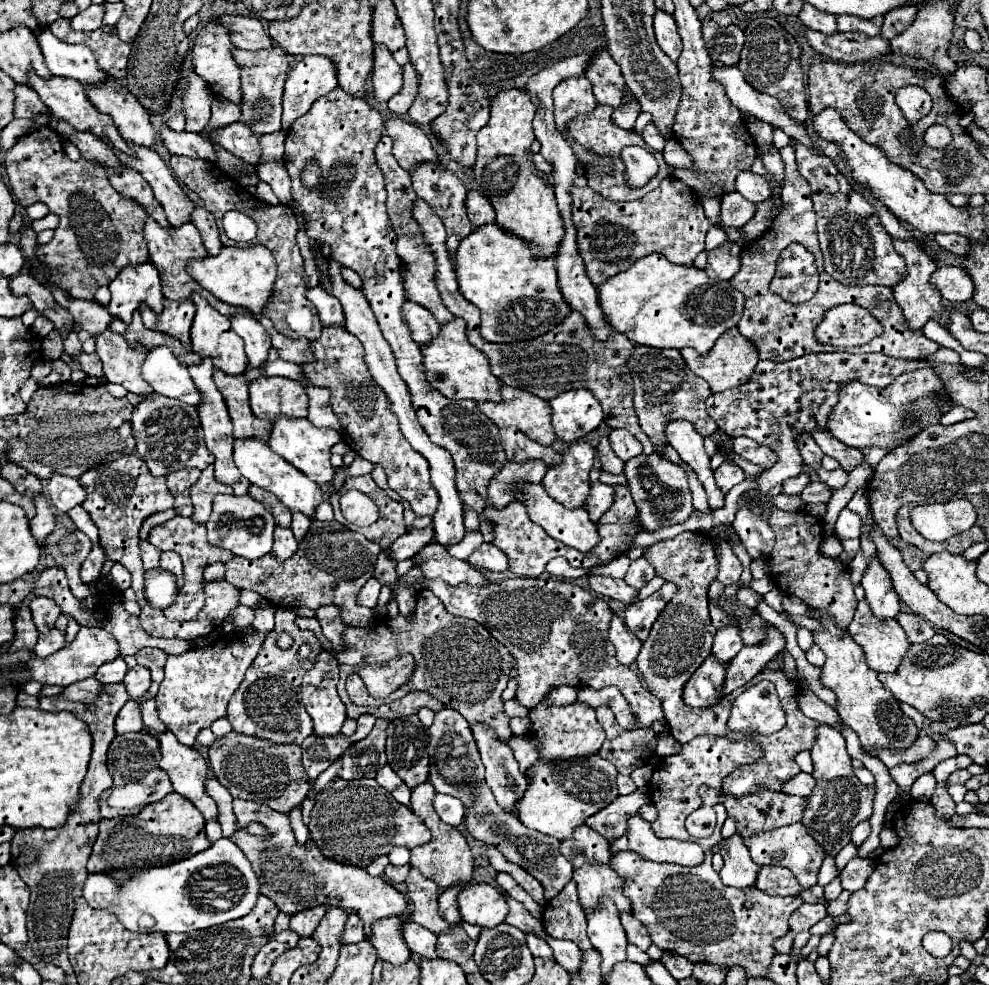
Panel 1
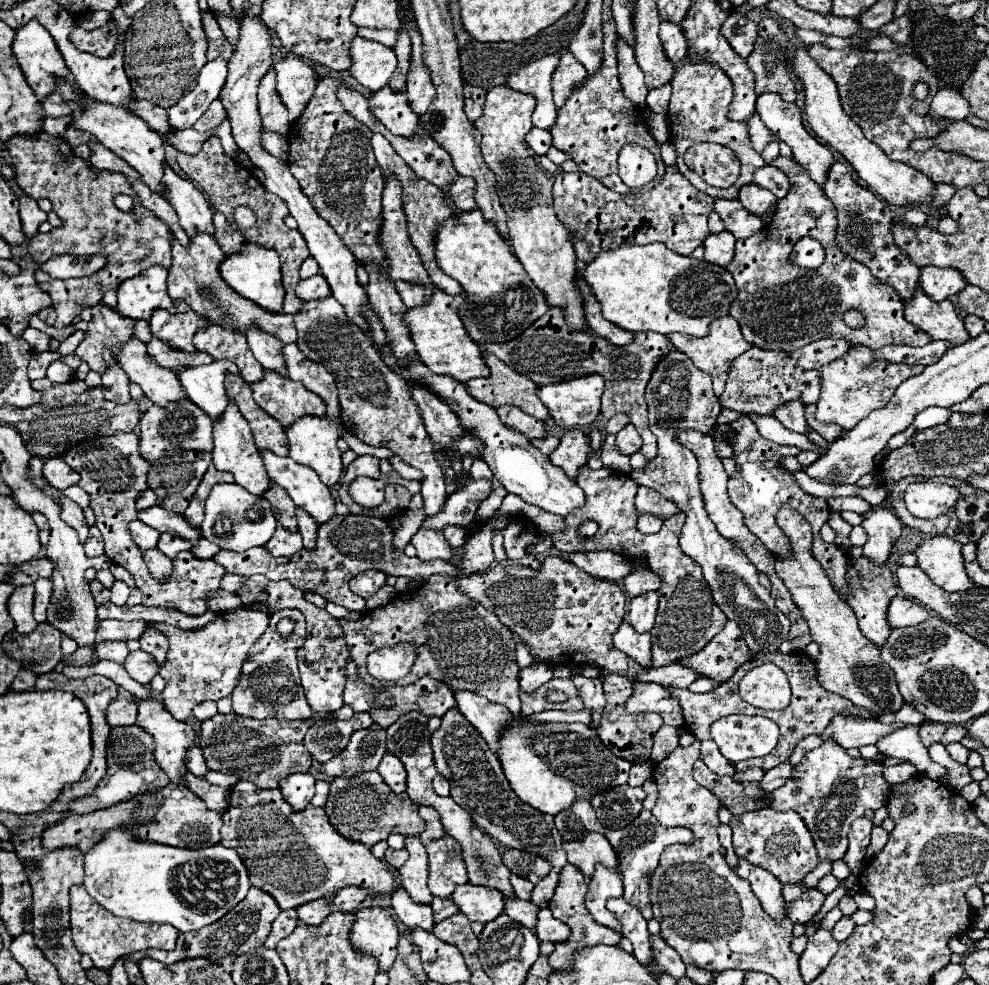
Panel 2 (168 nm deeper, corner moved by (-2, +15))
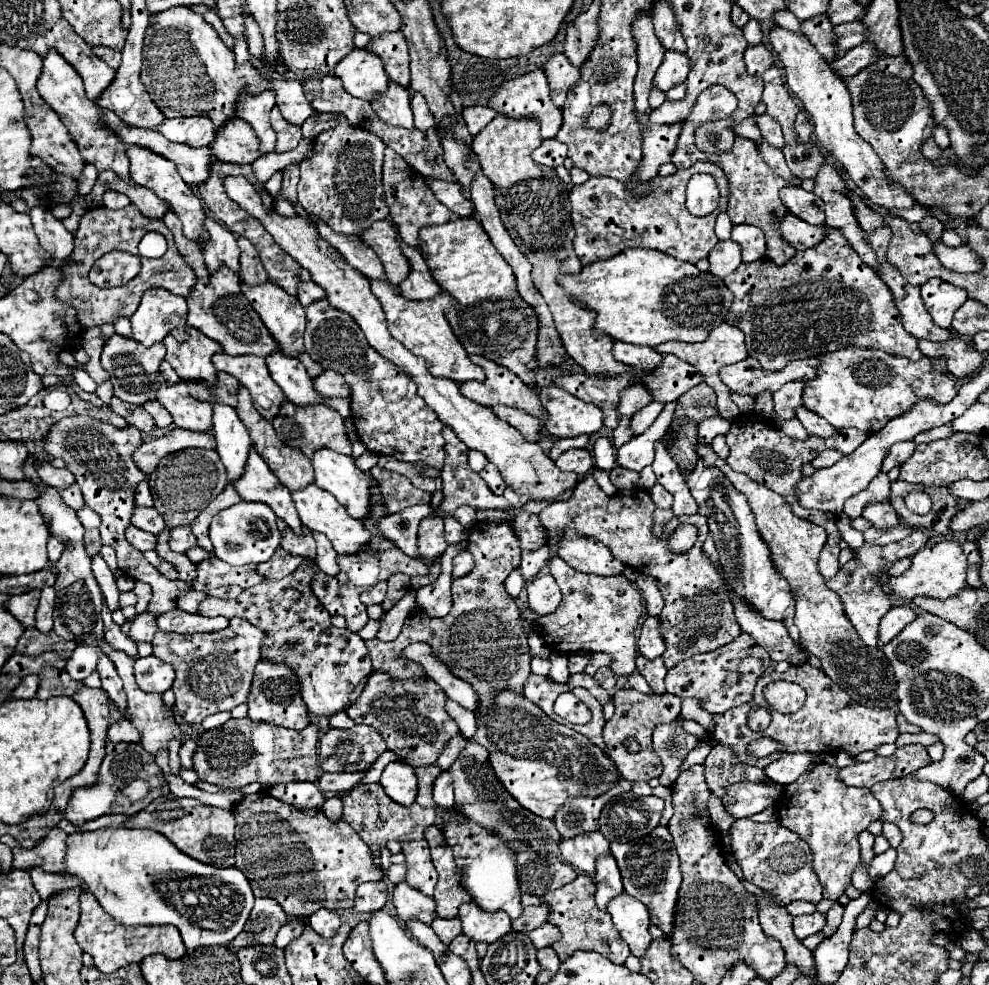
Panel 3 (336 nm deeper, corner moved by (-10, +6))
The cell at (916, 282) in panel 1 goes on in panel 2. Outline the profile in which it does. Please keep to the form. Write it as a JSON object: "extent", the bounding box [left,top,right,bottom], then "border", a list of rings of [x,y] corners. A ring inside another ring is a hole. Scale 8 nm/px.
{"extent":[904,286,970,346],"border":[[[916,286],[914,298],[904,302],[904,316],[908,322],[928,332],[932,340],[948,340],[956,346],[970,338],[956,306],[950,300],[930,300],[920,286]]]}

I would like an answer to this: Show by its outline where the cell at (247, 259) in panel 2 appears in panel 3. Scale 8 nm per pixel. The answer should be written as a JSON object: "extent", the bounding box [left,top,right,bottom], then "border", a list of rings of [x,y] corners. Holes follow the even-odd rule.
{"extent":[242,281,306,357],"border":[[[272,281],[256,285],[256,287],[242,285],[242,293],[252,303],[254,311],[260,315],[260,319],[264,321],[264,325],[268,327],[270,335],[278,343],[278,351],[280,353],[290,355],[290,357],[298,357],[300,353],[304,353],[304,341],[302,341],[302,333],[304,333],[304,325],[306,325],[304,307],[300,305],[300,301],[294,295],[288,295],[286,291],[282,291]]]}

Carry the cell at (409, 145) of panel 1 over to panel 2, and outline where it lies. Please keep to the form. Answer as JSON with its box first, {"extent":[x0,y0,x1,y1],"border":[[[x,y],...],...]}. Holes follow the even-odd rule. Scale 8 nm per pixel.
{"extent":[370,86,420,136],"border":[[[388,86],[374,92],[370,98],[370,112],[396,136],[414,136],[420,118],[410,108],[404,92],[394,92]]]}

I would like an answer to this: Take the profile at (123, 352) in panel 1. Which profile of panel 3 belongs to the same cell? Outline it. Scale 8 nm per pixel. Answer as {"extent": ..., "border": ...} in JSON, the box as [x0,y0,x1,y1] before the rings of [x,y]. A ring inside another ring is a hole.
{"extent":[158,375,212,431],"border":[[[158,375],[158,403],[164,405],[174,417],[174,425],[188,431],[212,431],[212,405],[202,403],[190,395],[186,383],[168,385],[162,375]]]}

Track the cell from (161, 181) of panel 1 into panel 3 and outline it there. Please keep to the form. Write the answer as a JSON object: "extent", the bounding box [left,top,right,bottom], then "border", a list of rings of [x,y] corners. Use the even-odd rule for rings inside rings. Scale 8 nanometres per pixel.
{"extent":[202,219,240,273],"border":[[[206,219],[206,231],[210,235],[210,241],[202,243],[202,253],[206,259],[206,269],[208,273],[216,273],[222,265],[238,273],[238,257],[240,249],[236,243],[234,233],[230,233],[226,227],[216,223],[214,219]]]}

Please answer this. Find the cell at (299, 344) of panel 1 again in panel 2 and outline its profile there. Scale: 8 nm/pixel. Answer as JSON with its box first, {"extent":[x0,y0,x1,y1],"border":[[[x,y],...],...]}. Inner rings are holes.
{"extent":[168,232,298,344],"border":[[[198,232],[198,236],[190,238],[188,246],[182,246],[178,240],[172,240],[172,266],[168,270],[168,296],[172,300],[186,300],[186,304],[206,316],[208,320],[228,326],[228,328],[238,328],[240,332],[246,332],[252,322],[256,322],[262,330],[270,332],[272,336],[278,336],[284,344],[290,344],[298,338],[298,332],[294,328],[294,316],[284,314],[284,312],[270,312],[266,308],[260,308],[252,300],[242,298],[236,294],[220,276],[218,266],[224,260],[222,250],[218,248],[216,240],[210,234]]]}

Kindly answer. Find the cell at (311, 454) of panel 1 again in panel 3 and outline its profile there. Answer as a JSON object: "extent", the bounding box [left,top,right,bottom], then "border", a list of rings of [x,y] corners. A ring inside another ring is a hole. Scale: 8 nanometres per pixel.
{"extent":[312,449,372,521],"border":[[[320,449],[312,457],[312,467],[314,467],[314,473],[316,473],[316,485],[320,489],[332,493],[336,497],[336,501],[340,505],[344,505],[346,511],[354,519],[364,521],[370,515],[370,507],[372,507],[372,501],[370,501],[370,477],[354,465],[352,457],[336,453],[332,449]]]}

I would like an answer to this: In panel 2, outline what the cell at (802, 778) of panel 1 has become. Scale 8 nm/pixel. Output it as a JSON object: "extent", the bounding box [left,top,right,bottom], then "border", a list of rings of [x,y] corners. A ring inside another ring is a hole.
{"extent":[760,762,794,792],"border":[[[782,762],[782,764],[766,770],[766,774],[764,774],[762,782],[760,782],[762,790],[774,792],[774,790],[780,788],[782,784],[786,784],[786,780],[790,778],[790,772],[794,772],[794,766],[792,766],[790,762]]]}

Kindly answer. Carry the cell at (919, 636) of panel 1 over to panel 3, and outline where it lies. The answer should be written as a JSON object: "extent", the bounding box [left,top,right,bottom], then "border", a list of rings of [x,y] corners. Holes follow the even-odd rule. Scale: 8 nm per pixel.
{"extent":[878,607,916,649],"border":[[[892,607],[880,621],[878,647],[882,649],[890,639],[894,639],[914,619],[916,619],[916,613],[912,607]]]}

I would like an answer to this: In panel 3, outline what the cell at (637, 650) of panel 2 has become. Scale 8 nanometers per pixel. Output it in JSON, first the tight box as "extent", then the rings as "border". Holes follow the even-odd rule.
{"extent":[636,655,666,695],"border":[[[642,655],[636,657],[636,667],[640,671],[640,675],[648,681],[650,689],[654,695],[664,695],[666,687],[664,687],[664,675],[666,675],[666,665],[662,659],[654,659],[654,661],[646,661]]]}

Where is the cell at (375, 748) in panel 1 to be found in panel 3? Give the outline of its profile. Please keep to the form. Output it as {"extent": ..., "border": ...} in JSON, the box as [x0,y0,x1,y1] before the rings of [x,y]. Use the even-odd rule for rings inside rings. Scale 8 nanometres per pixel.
{"extent":[318,771,366,793],"border":[[[366,771],[362,773],[324,773],[318,779],[318,787],[322,793],[338,793],[338,791],[354,787],[364,775]]]}

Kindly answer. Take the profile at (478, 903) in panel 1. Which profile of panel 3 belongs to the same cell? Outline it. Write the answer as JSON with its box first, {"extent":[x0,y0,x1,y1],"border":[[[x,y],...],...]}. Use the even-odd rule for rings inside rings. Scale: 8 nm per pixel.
{"extent":[458,903,510,943],"border":[[[474,903],[462,905],[458,917],[462,921],[462,933],[474,943],[494,943],[510,931],[510,917],[506,913],[488,913]]]}

